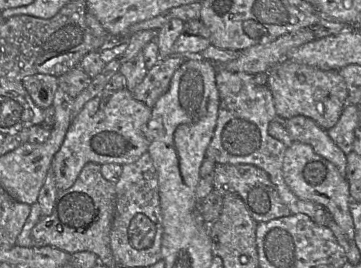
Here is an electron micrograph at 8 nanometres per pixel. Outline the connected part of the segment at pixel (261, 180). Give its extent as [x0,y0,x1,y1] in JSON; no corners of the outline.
[213,164,292,222]

